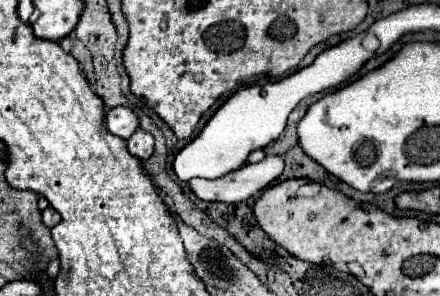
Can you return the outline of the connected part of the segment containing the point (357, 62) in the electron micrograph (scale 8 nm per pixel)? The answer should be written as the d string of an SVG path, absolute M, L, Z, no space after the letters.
M361 36L349 38L337 46L327 48L321 52L313 64L297 70L295 74L279 80L269 82L265 86L249 86L237 90L205 124L205 128L199 132L197 138L193 138L173 160L173 172L181 182L187 182L191 178L219 178L227 172L239 170L247 156L257 150L265 148L269 142L277 140L287 124L287 116L291 110L309 94L317 94L321 90L327 90L331 86L341 84L349 76L357 74L363 64L371 58L371 52L367 52L361 46Z

